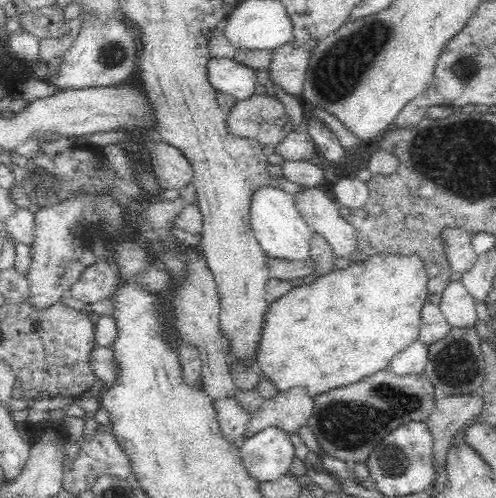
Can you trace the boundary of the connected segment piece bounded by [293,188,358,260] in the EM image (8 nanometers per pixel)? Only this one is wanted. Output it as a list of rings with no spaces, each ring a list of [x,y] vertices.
[[[322,188],[308,189],[297,193],[294,203],[310,230],[321,234],[332,247],[334,256],[348,258],[357,250],[356,229],[342,217],[339,206]]]

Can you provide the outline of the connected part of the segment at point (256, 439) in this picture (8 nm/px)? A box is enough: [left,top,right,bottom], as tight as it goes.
[238,427,295,482]

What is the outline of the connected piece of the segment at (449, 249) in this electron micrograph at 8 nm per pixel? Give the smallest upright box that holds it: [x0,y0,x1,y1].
[437,226,479,275]

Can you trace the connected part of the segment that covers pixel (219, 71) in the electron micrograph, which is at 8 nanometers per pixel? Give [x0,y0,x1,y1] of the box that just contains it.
[206,58,256,102]

